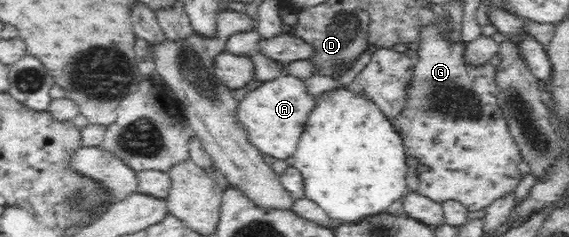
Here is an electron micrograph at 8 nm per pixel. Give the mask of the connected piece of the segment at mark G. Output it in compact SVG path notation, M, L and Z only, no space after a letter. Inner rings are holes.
M435 17L434 23L424 24L418 33L418 58L414 61L411 78L405 87L405 106L397 115L394 124L405 143L405 154L417 165L428 167L428 172L419 176L420 194L435 202L454 199L462 202L468 211L482 210L495 199L511 192L521 181L520 162L523 161L520 148L510 134L508 120L500 108L500 84L496 80L498 68L489 62L471 64L466 59L464 41L452 43L450 17Z

